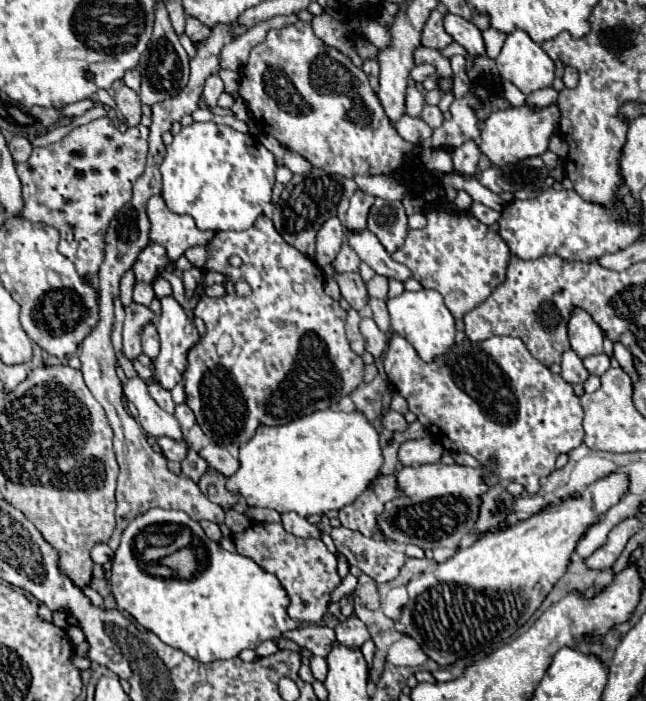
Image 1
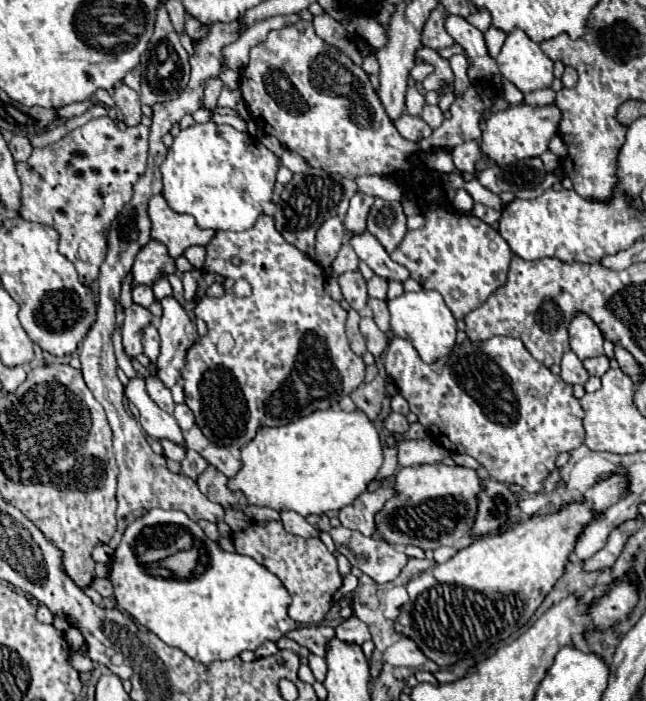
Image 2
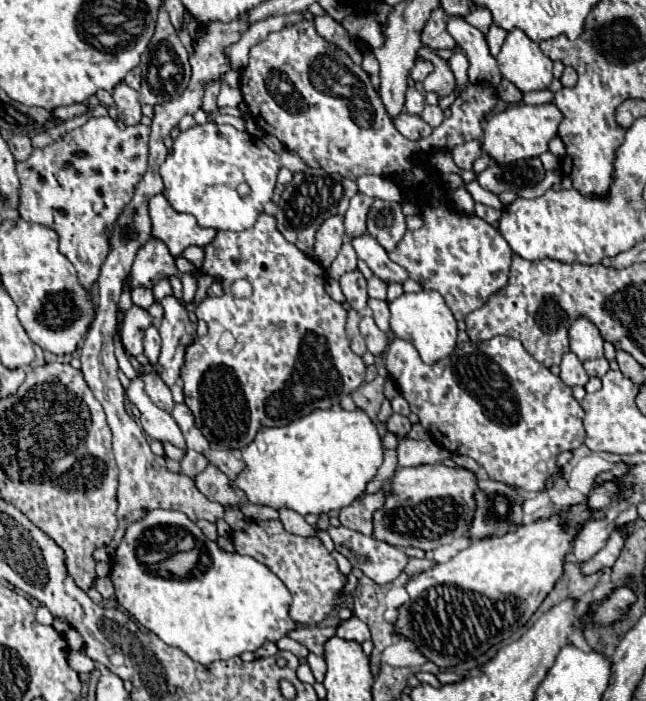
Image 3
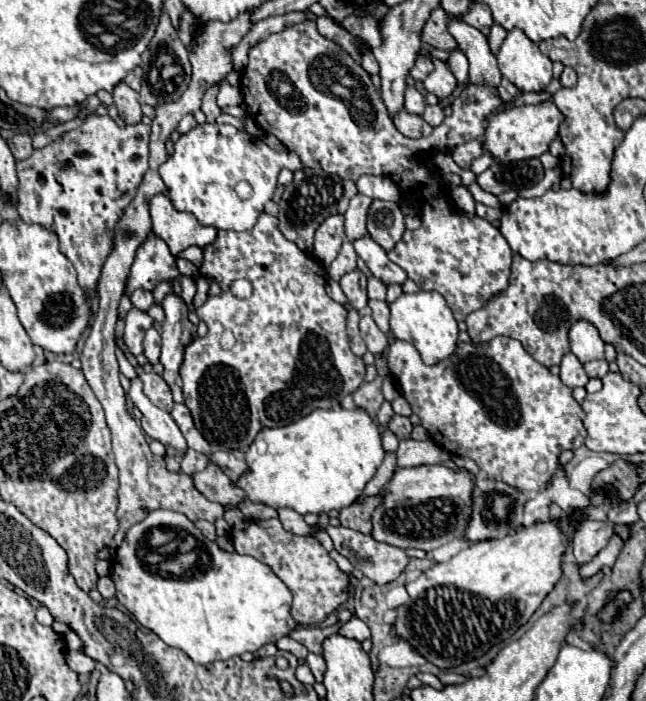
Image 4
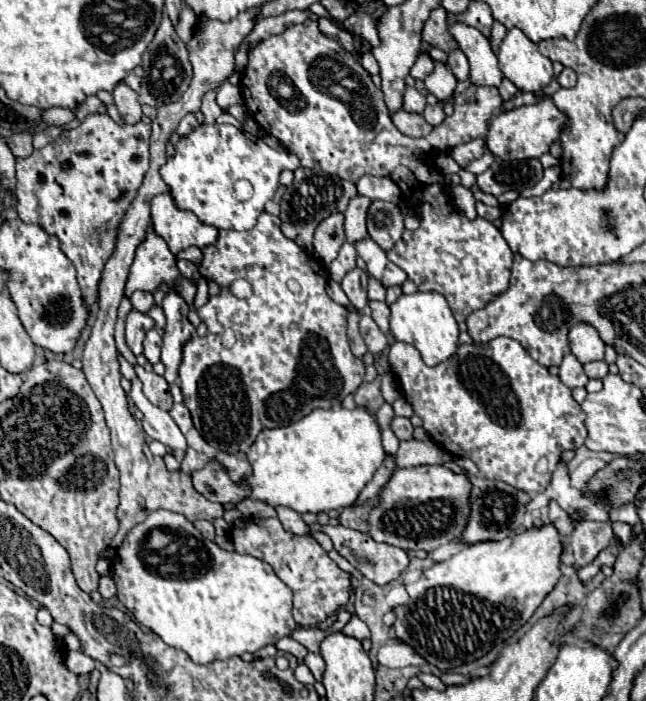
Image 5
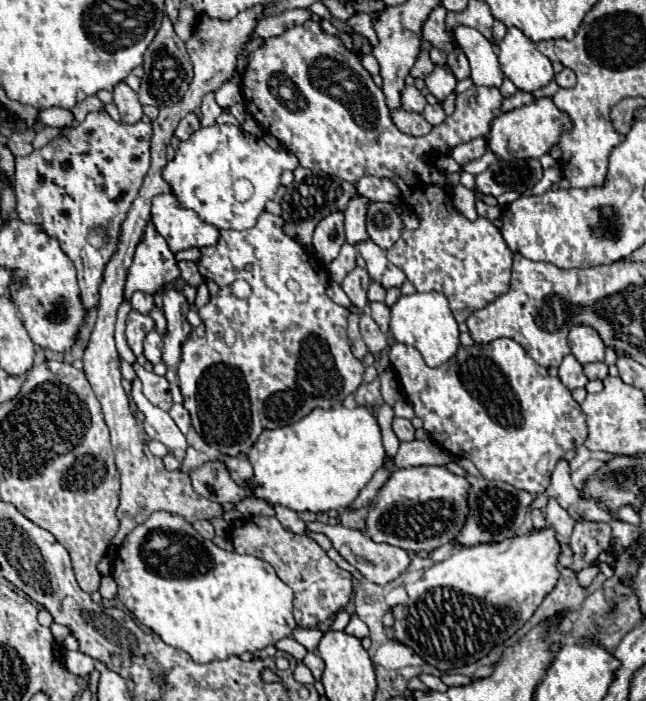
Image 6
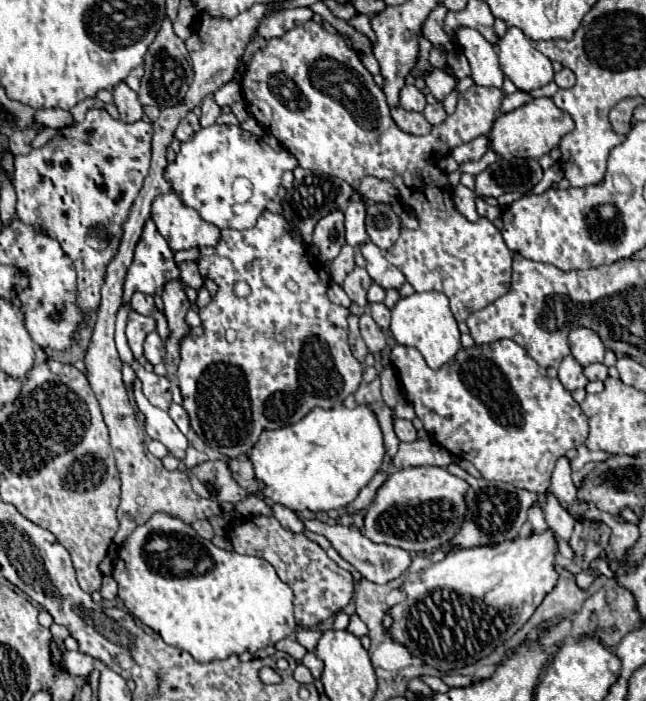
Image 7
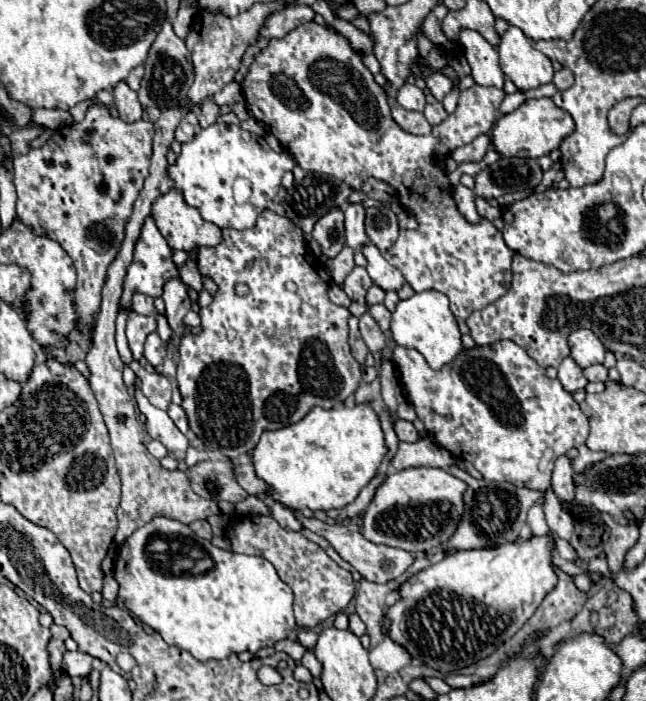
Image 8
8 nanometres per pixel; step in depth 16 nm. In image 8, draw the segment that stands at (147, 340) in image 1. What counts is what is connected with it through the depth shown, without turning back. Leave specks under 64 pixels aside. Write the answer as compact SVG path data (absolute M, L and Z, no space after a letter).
M152 332L148 336L148 342L144 342L144 358L152 364L152 366L160 366L166 358L166 348L160 340L160 336L156 332Z

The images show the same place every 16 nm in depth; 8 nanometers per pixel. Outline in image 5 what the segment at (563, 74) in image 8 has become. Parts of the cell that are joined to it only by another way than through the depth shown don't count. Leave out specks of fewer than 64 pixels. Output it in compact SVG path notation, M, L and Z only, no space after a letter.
M564 68L564 70L556 76L556 80L558 80L558 84L560 84L562 88L572 88L572 86L576 84L576 74L572 72L572 68Z

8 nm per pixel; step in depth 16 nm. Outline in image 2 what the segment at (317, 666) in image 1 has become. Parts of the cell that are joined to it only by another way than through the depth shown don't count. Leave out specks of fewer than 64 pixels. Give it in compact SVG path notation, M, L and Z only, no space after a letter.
M310 654L310 656L308 656L308 664L310 664L310 670L312 670L314 678L316 678L318 682L324 682L324 676L326 676L326 660L324 660L322 656Z

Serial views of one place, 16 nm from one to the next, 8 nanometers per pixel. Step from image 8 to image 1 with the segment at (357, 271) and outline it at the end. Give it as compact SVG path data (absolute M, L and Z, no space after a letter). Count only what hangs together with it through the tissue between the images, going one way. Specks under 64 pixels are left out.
M326 266L326 268L324 268L324 274L336 278L342 296L346 298L346 302L348 302L354 310L362 310L362 308L366 306L366 302L368 302L368 292L366 292L366 284L364 284L360 272L346 272L346 274L336 276L336 274L332 272L332 266Z

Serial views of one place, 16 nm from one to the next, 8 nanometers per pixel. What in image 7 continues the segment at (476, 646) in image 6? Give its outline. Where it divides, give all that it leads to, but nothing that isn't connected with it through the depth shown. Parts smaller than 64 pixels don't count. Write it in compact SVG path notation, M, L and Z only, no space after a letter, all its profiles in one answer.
M548 530L544 534L516 538L512 542L496 544L492 548L458 550L446 556L442 562L422 570L416 580L402 584L406 600L388 608L388 614L392 618L390 638L406 646L412 656L420 658L424 664L440 670L442 674L486 658L528 622L544 596L556 586L558 572L554 566L554 554L556 538L554 532Z

